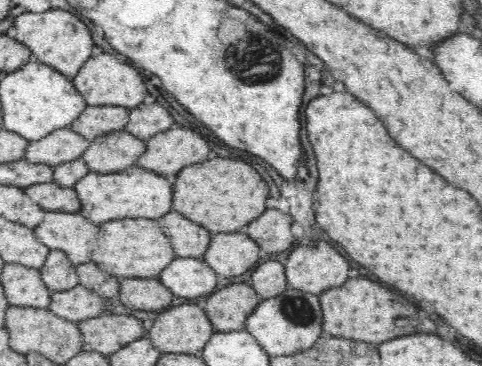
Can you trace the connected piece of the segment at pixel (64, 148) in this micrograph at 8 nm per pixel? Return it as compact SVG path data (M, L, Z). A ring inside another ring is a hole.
M69 127L60 128L44 139L30 142L25 149L23 159L29 163L55 166L79 159L88 145L87 139L75 134Z

